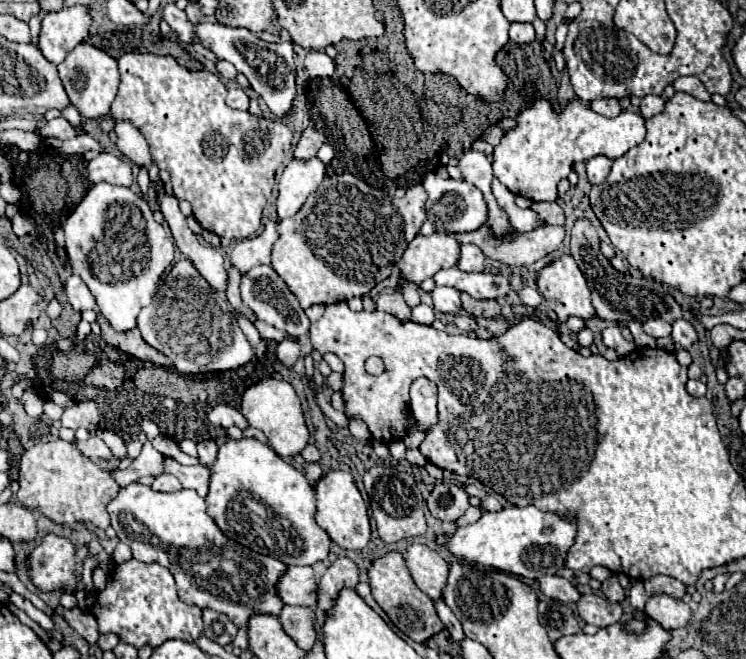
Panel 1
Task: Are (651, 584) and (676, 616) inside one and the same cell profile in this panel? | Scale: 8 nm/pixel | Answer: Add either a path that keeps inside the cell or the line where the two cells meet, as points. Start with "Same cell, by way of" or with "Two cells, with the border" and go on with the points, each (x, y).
Two cells, with the border (649, 596), (657, 595), (658, 593), (667, 593), (668, 595), (674, 597), (675, 599), (682, 599)

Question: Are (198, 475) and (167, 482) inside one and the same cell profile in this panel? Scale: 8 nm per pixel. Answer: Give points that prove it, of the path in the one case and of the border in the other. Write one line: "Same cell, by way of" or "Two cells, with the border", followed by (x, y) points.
Two cells, with the border (166, 473), (176, 476), (180, 480), (180, 483), (183, 485), (183, 488)

